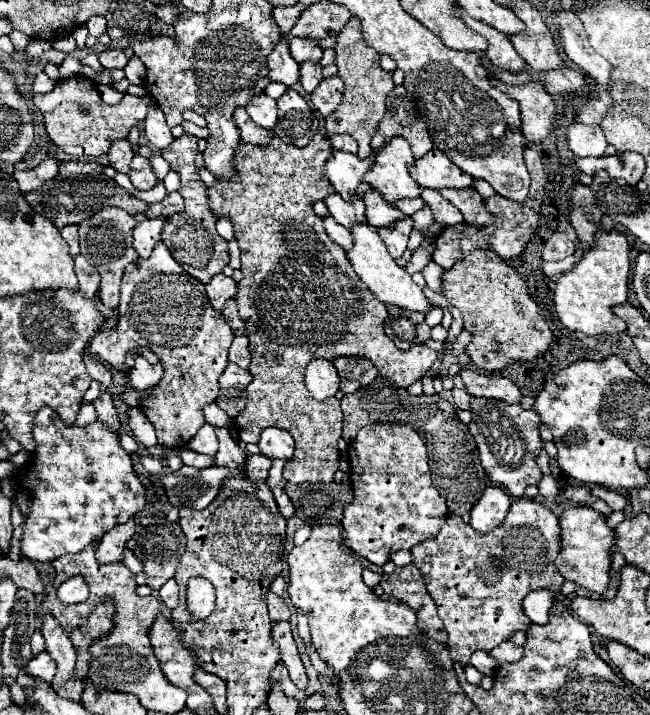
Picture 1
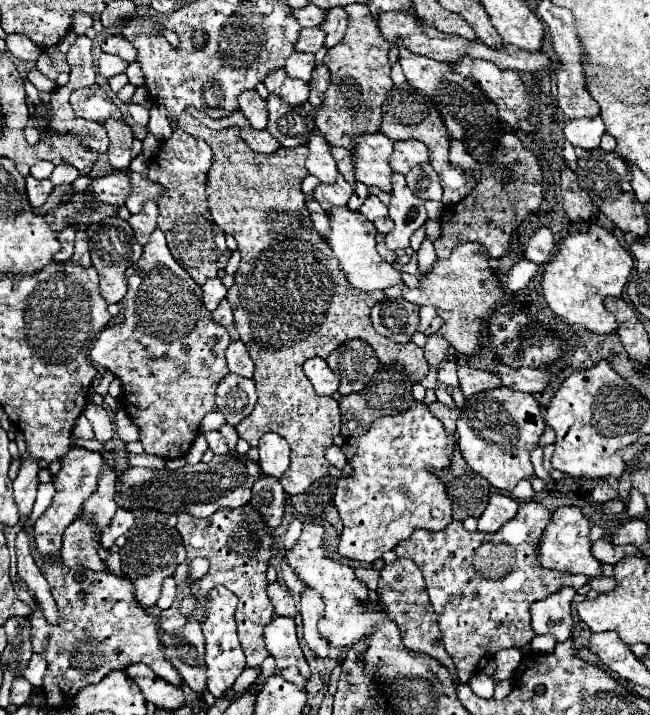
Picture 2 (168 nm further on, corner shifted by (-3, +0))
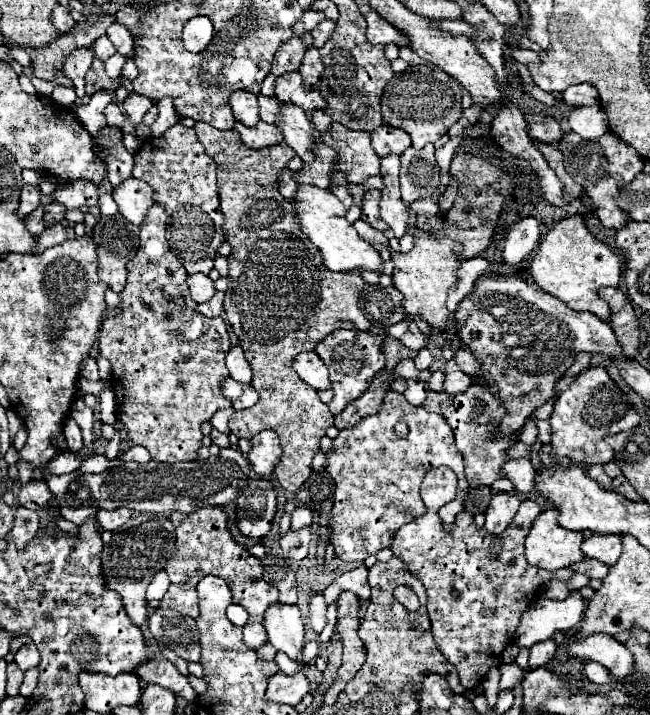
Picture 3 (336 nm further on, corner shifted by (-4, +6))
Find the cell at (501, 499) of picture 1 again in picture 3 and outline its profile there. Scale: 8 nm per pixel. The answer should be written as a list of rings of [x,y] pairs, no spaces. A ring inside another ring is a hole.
[[[496,492],[492,494],[492,500],[490,500],[490,506],[486,510],[486,524],[484,528],[490,532],[490,534],[502,534],[504,528],[508,526],[508,522],[514,518],[516,510],[520,506],[520,500],[512,494],[506,494],[506,492]]]

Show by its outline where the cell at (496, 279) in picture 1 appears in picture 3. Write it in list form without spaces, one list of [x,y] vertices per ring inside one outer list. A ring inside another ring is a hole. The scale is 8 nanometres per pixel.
[[[416,230],[414,240],[416,240],[414,248],[406,254],[392,250],[392,260],[394,260],[392,278],[396,288],[404,294],[404,310],[410,316],[420,314],[432,328],[444,330],[446,322],[452,320],[452,312],[448,312],[446,308],[446,298],[450,288],[458,282],[456,270],[460,268],[462,260],[456,256],[460,256],[464,246],[460,246],[460,242],[452,238],[436,238],[420,230]]]

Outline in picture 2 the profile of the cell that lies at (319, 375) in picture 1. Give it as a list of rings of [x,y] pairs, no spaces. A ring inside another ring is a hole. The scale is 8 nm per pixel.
[[[309,358],[303,364],[303,372],[319,396],[331,396],[337,392],[339,388],[337,376],[331,372],[331,368],[323,358]]]

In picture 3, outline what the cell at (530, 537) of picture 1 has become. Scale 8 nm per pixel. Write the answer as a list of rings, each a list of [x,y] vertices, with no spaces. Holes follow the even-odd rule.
[[[524,500],[514,520],[508,524],[508,530],[504,530],[504,534],[500,536],[492,536],[484,528],[476,528],[468,512],[460,512],[454,524],[446,528],[436,510],[426,510],[426,514],[404,524],[402,528],[394,532],[394,542],[392,542],[394,554],[408,564],[410,572],[416,572],[416,576],[422,580],[422,584],[428,590],[426,608],[430,614],[436,646],[456,666],[460,682],[468,688],[476,686],[492,666],[502,664],[502,658],[500,658],[502,650],[514,642],[520,618],[524,610],[530,606],[530,602],[538,596],[540,588],[550,580],[568,582],[574,574],[572,568],[546,572],[546,570],[540,570],[538,566],[528,564],[524,556],[524,538],[530,532],[532,522],[540,516],[540,512],[542,508],[534,500]]]

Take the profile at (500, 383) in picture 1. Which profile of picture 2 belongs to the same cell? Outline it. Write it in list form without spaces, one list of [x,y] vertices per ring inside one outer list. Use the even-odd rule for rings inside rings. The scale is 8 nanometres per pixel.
[[[459,366],[457,368],[457,376],[459,376],[459,388],[461,394],[465,398],[483,392],[483,390],[491,390],[491,388],[499,388],[501,382],[497,376],[485,372],[485,370],[477,370],[471,366]]]

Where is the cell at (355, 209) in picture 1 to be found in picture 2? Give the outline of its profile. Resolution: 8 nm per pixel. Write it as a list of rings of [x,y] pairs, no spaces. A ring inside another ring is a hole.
[[[341,174],[337,176],[335,184],[319,184],[313,190],[313,198],[317,198],[317,202],[323,206],[323,210],[327,210],[331,206],[347,206],[351,194],[353,194],[353,190]]]

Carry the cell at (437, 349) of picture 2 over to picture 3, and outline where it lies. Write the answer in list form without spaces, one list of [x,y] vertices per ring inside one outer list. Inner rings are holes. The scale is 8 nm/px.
[[[410,322],[408,332],[402,336],[402,344],[412,350],[422,350],[426,346],[426,342],[428,342],[428,336],[424,332],[420,332],[414,322]]]

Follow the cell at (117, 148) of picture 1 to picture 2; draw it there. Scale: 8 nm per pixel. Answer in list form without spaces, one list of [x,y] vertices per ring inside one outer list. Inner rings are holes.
[[[107,118],[103,122],[103,126],[107,128],[107,136],[109,136],[109,162],[111,162],[111,166],[117,170],[129,168],[131,142],[133,142],[131,128],[125,122],[113,120],[113,118]]]

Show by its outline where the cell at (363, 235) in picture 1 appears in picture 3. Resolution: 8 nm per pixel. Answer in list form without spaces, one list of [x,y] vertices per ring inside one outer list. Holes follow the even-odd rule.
[[[300,186],[300,198],[294,202],[298,218],[300,218],[300,228],[304,234],[322,250],[324,266],[328,266],[332,272],[350,272],[350,270],[368,270],[382,274],[382,256],[374,250],[374,246],[366,240],[362,240],[354,228],[346,220],[346,208],[344,204],[330,192],[318,186]]]

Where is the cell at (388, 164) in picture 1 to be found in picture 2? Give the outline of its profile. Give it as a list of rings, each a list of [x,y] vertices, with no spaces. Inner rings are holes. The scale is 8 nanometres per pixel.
[[[363,134],[353,140],[353,166],[355,180],[367,186],[377,186],[383,192],[391,192],[391,166],[389,158],[393,152],[393,140],[377,134]]]

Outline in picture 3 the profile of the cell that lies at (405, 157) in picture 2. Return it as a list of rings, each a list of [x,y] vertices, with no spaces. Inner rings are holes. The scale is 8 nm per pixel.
[[[380,126],[372,132],[372,148],[376,150],[378,156],[388,156],[388,154],[400,156],[410,146],[412,146],[410,134],[400,128]]]

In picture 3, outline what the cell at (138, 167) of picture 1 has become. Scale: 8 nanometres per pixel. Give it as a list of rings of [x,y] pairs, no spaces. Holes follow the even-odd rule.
[[[74,180],[66,184],[62,190],[54,190],[56,202],[62,202],[68,210],[88,210],[98,204],[98,186],[90,180]]]

